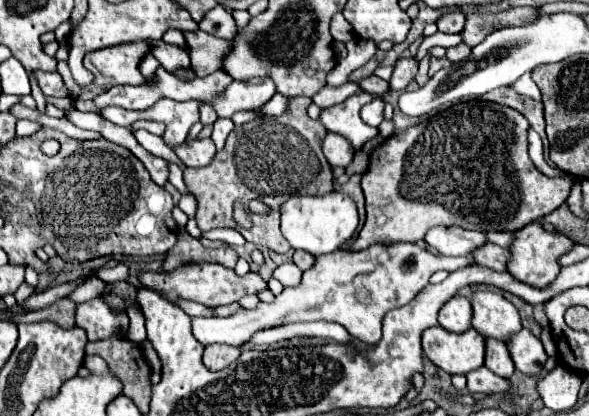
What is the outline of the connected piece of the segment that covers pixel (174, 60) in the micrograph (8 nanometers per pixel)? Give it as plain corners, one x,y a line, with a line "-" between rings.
166,42
160,44
152,44
152,54
156,56
156,60
162,64
162,68
166,72
176,72
176,70
184,70
190,68
190,56
186,50
178,48
178,46
170,46

